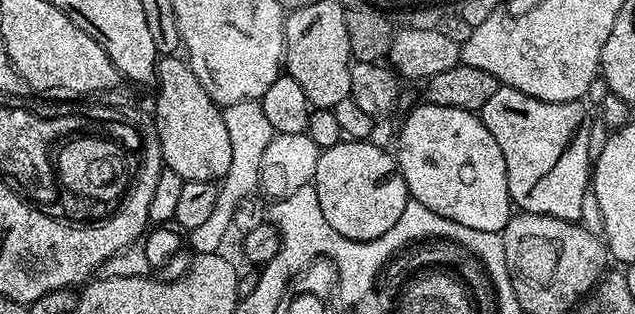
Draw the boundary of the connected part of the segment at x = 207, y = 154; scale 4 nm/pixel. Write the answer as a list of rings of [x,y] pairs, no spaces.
[[[181,56],[158,57],[156,86],[155,121],[167,169],[178,174],[184,182],[224,179],[231,168],[231,136],[227,136],[227,124],[223,124],[222,107],[213,102],[188,61]]]

